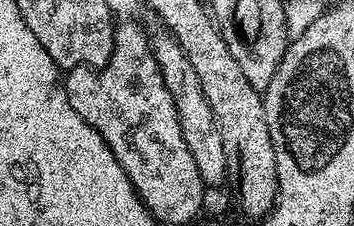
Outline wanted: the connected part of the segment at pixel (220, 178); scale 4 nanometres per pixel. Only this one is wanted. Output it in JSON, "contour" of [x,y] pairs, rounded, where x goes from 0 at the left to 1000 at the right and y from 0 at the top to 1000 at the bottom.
{"contour":[[[446,128],[438,155],[427,150],[421,181],[424,230],[441,252],[441,288],[463,341],[463,376],[475,412],[486,412],[486,447],[497,465],[497,518],[508,518],[508,588],[520,588],[520,624],[542,677],[542,712],[554,712],[554,748],[565,748],[573,810],[585,827],[630,823],[644,792],[633,606],[621,606],[599,465],[588,465],[588,429],[576,429],[576,394],[565,394],[565,341],[554,341],[542,270],[531,270],[520,217],[508,217],[503,177],[466,128]]]}

